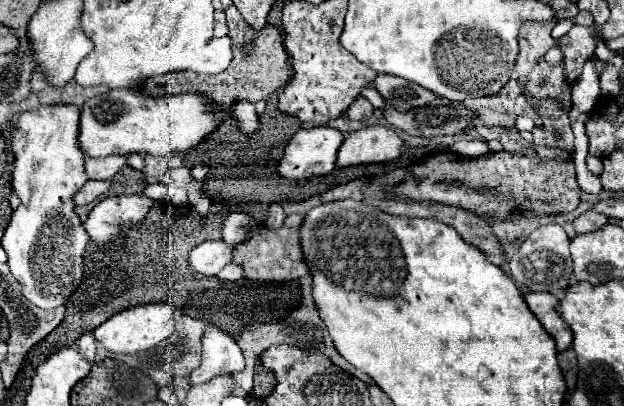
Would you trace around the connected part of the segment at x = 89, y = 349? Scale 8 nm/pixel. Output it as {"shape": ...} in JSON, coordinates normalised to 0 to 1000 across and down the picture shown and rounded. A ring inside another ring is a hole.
{"shape":[[[147,820],[128,825],[128,835],[122,840],[122,860],[135,874],[135,884],[141,884],[144,894],[151,894],[151,874],[154,874],[154,835],[151,835]]]}

